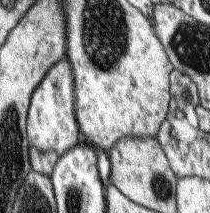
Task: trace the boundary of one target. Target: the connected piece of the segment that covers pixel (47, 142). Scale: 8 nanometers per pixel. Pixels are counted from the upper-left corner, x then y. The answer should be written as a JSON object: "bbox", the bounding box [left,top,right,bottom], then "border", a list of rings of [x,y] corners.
{"bbox":[26,59,81,156],"border":[[[69,59],[56,62],[36,86],[30,98],[28,117],[26,118],[26,133],[29,146],[34,146],[45,152],[54,150],[59,156],[81,142],[80,126],[75,114],[76,94],[74,74]]]}

